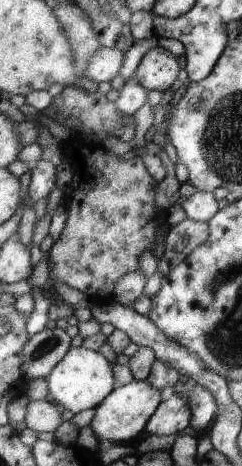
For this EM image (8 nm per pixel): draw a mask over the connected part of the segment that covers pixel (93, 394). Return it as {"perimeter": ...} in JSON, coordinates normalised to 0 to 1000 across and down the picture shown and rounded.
{"perimeter":[[[343,745],[293,747],[198,807],[211,850],[298,886],[397,878],[471,837],[471,790],[421,755]]]}

